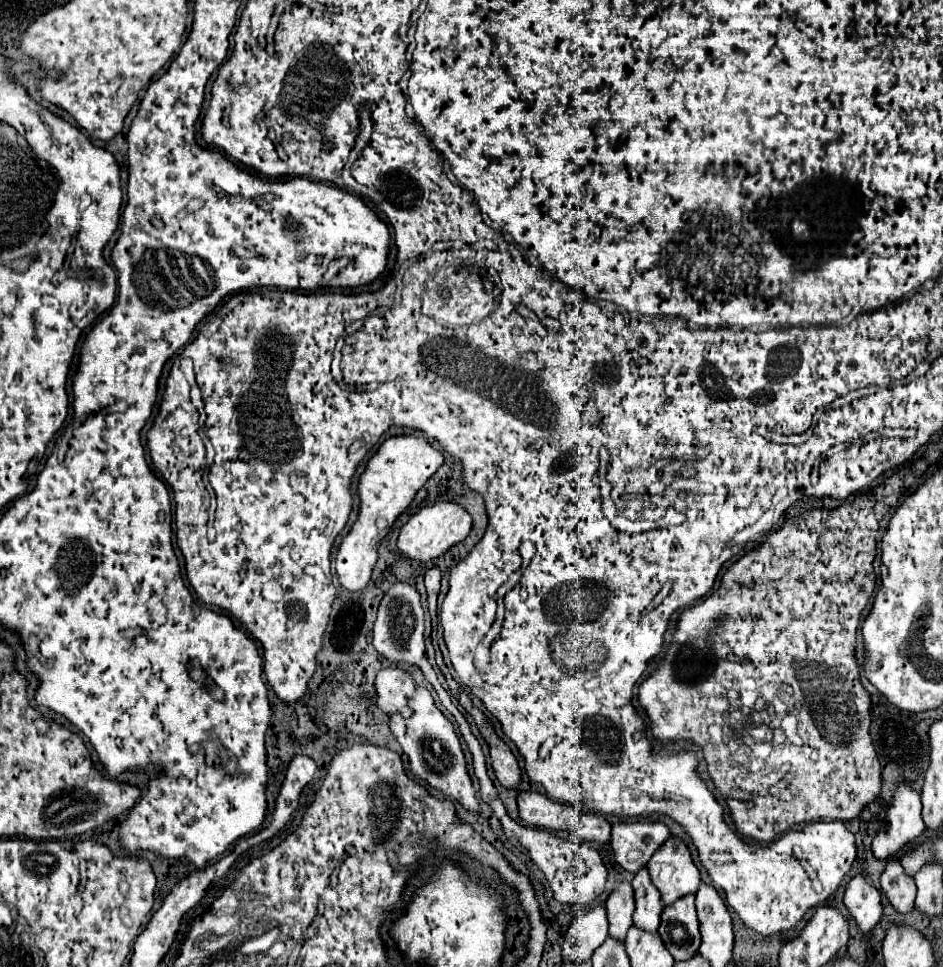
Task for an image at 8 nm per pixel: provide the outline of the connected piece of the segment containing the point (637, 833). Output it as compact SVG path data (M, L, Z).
M619 821L613 823L611 847L615 861L629 873L643 869L653 853L671 837L661 821Z

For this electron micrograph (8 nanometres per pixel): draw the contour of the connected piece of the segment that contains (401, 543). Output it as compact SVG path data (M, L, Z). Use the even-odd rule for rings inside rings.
M439 501L439 503L431 505L431 507L423 507L419 513L415 513L401 527L401 533L399 533L399 539L397 539L397 547L399 547L401 555L405 555L407 559L415 559L419 563L429 563L429 561L435 561L437 557L445 555L453 545L465 541L469 531L471 531L469 513L457 503Z

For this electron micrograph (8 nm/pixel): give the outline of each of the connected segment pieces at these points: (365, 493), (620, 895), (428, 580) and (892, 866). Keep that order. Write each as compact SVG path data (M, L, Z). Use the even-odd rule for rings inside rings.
M391 437L369 459L367 469L359 479L359 517L349 535L343 539L335 557L337 577L345 591L361 593L371 583L381 539L389 533L395 519L413 503L417 491L429 481L441 463L443 453L431 447L423 437Z
M621 883L615 887L615 891L609 895L607 903L607 919L609 919L609 935L615 937L617 941L625 941L625 933L633 925L631 915L633 915L633 895L631 895L631 885Z
M431 567L425 573L425 589L427 589L427 603L429 603L429 613L435 613L437 605L437 595L439 595L439 583L441 583L441 573L437 567Z
M889 861L881 875L881 889L897 913L913 911L915 881L905 875L899 861Z

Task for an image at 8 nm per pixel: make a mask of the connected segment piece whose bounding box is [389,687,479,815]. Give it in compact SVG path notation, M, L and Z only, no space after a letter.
M417 687L413 699L409 701L413 715L403 719L401 715L393 715L389 729L393 737L399 741L401 749L409 757L409 769L415 777L423 779L433 789L441 791L445 799L459 803L469 813L479 813L479 803L475 799L475 791L467 773L467 761L459 745L459 737L451 725L451 721L435 707L431 693L425 687Z

